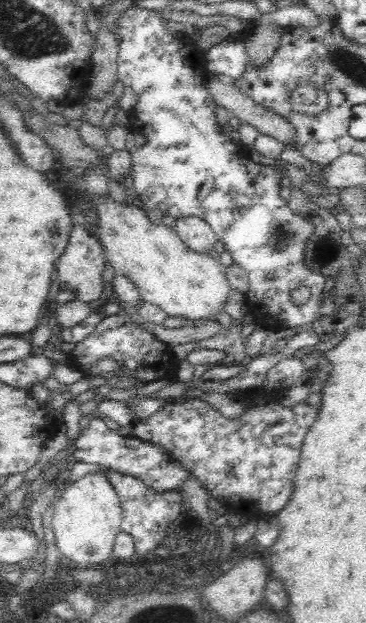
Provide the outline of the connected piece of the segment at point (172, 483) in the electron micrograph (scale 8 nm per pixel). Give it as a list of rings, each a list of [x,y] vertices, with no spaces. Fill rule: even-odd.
[[[91,417],[89,427],[83,429],[73,441],[70,452],[77,462],[95,464],[105,470],[141,478],[143,483],[157,492],[179,489],[183,481],[191,477],[191,470],[187,470],[181,461],[173,460],[163,446],[141,441],[133,435],[119,435],[115,430],[105,426],[105,422],[100,418]]]

